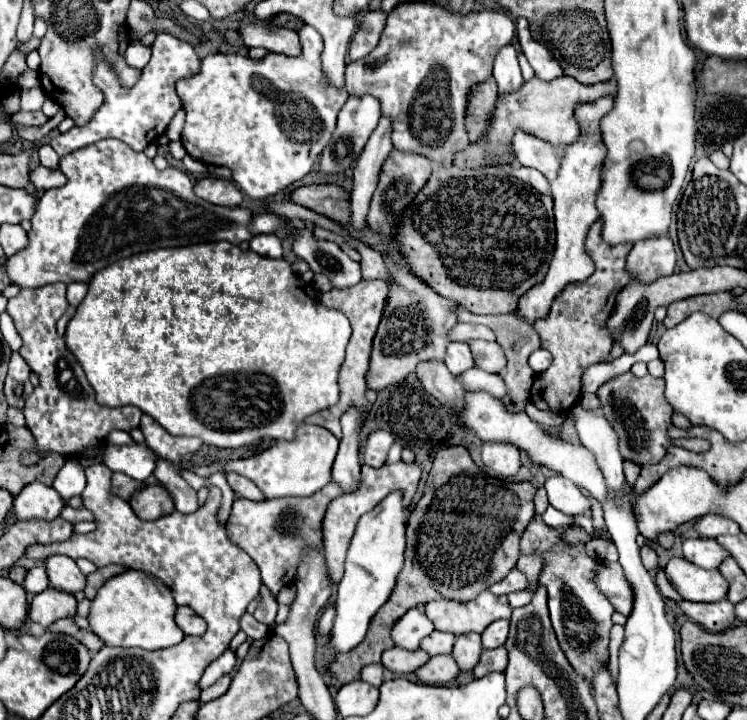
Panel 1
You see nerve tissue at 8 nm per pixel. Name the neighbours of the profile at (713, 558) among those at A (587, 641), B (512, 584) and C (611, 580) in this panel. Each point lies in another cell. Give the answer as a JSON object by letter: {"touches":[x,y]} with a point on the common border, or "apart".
{"A":"apart","B":"apart","C":"apart"}

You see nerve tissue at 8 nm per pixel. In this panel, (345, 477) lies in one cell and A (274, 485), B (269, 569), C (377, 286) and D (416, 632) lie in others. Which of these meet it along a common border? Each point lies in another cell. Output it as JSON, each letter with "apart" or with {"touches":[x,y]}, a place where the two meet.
{"A":{"touches":[333,461]},"B":{"touches":[338,485]},"C":{"touches":[341,417]},"D":"apart"}

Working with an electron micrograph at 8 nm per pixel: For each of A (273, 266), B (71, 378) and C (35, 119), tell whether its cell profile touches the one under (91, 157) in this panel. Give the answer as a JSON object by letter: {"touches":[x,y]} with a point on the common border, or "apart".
{"A":{"touches":[162,247]},"B":{"touches":[45,285]},"C":"apart"}

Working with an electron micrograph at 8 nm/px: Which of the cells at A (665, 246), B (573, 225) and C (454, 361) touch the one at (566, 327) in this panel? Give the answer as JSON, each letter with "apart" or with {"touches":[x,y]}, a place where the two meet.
{"A":{"touches":[625,263]},"B":{"touches":[575,281]},"C":"apart"}

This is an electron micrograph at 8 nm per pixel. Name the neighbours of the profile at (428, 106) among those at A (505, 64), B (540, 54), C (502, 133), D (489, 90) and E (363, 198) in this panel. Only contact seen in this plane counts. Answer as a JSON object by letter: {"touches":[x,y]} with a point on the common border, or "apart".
{"A":{"touches":[495,55]},"B":{"touches":[515,25]},"C":{"touches":[458,152]},"D":{"touches":[466,108]},"E":{"touches":[392,128]}}

